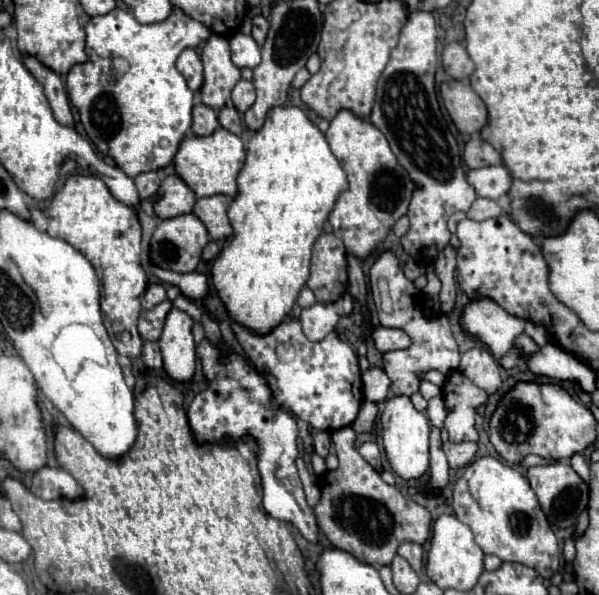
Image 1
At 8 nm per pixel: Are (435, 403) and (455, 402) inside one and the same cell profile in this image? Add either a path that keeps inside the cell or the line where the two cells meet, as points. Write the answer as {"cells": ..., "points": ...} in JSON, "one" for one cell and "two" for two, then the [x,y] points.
{"cells":"two","points":[[441,395],[444,397],[444,404],[447,410],[447,416],[444,420],[443,427],[447,430],[449,441]]}

